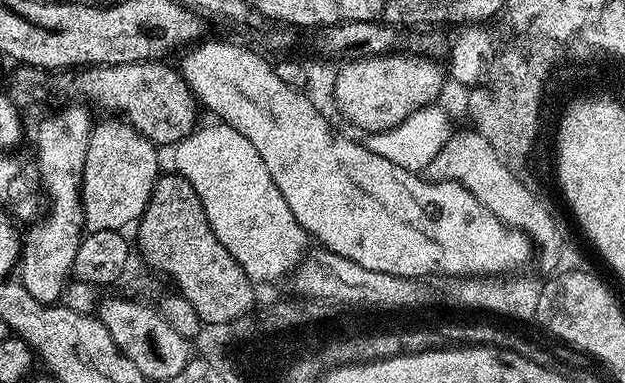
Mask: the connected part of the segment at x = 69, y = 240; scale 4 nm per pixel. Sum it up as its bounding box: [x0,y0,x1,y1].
[19,105,94,305]

